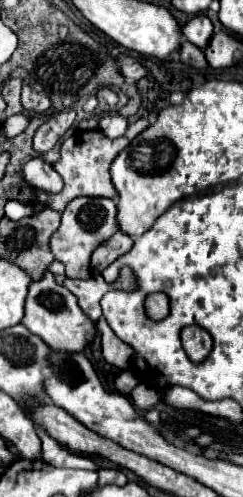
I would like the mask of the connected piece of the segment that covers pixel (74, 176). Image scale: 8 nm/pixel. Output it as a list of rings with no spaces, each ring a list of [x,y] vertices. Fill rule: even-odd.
[[[138,119],[134,123],[128,125],[128,131],[118,137],[118,139],[108,139],[104,137],[102,131],[76,131],[74,135],[66,137],[64,143],[62,143],[62,149],[60,149],[60,159],[54,163],[54,169],[60,173],[60,177],[64,179],[64,189],[56,195],[52,193],[44,193],[42,189],[36,189],[36,203],[40,205],[48,205],[50,209],[62,213],[64,207],[80,197],[80,195],[88,195],[88,197],[108,197],[108,199],[114,199],[116,197],[116,189],[110,181],[110,165],[116,157],[116,153],[120,153],[124,147],[128,147],[128,143],[138,135],[142,133],[144,129],[148,127],[148,121],[146,119]]]

